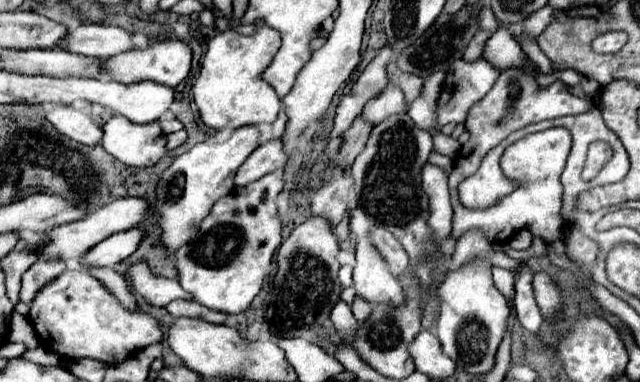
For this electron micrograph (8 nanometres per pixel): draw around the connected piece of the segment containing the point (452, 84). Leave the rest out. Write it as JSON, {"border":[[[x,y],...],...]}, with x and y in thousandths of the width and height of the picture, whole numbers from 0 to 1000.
{"border":[[[755,152],[736,168],[714,157],[698,183],[695,225],[683,267],[683,335],[702,319],[727,319],[736,277],[742,277],[770,230],[777,204],[777,183],[770,183],[770,173]]]}

